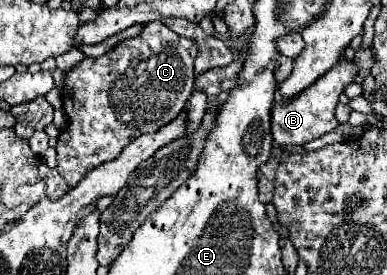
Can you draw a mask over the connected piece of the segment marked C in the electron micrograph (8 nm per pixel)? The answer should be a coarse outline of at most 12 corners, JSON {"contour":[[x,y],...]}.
{"contour":[[155,20],[65,74],[69,188],[193,94],[193,40]]}

